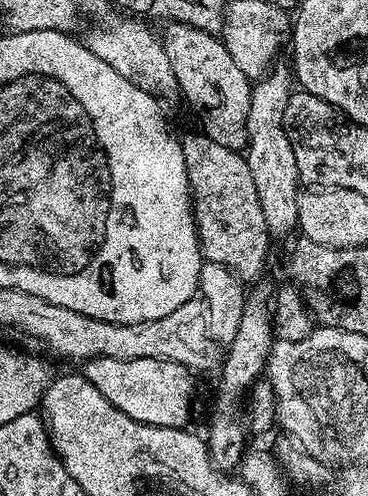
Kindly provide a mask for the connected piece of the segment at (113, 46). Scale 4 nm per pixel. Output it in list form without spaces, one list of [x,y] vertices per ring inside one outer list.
[[[116,16],[120,17],[114,18],[113,21],[101,20],[96,23],[101,23],[101,25],[96,25],[88,34],[83,34],[84,46],[94,51],[94,55],[98,55],[102,63],[110,63],[110,67],[114,67],[114,71],[118,71],[122,79],[130,79],[130,83],[142,87],[142,91],[151,93],[160,99],[174,95],[176,97],[178,90],[174,70],[170,65],[170,57],[166,55],[161,38],[157,34],[152,34],[140,22],[143,20],[135,16]]]

